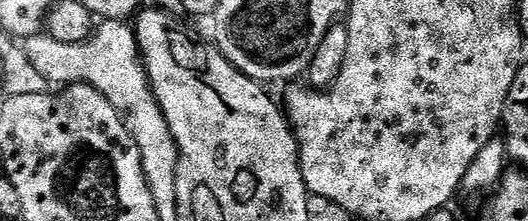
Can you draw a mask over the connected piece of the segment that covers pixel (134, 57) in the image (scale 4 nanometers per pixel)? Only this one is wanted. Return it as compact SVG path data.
M102 20L90 33L86 40L80 42L58 42L47 34L38 34L38 44L30 44L28 56L32 66L48 81L58 86L67 84L87 84L97 90L101 96L111 104L122 119L122 124L128 132L134 147L138 151L141 160L142 173L146 178L146 184L151 191L158 192L160 188L173 189L174 168L180 159L178 148L174 145L168 124L162 111L154 100L150 91L149 81L146 79L146 71L140 59L138 40L134 37L133 29L129 23L121 20Z

